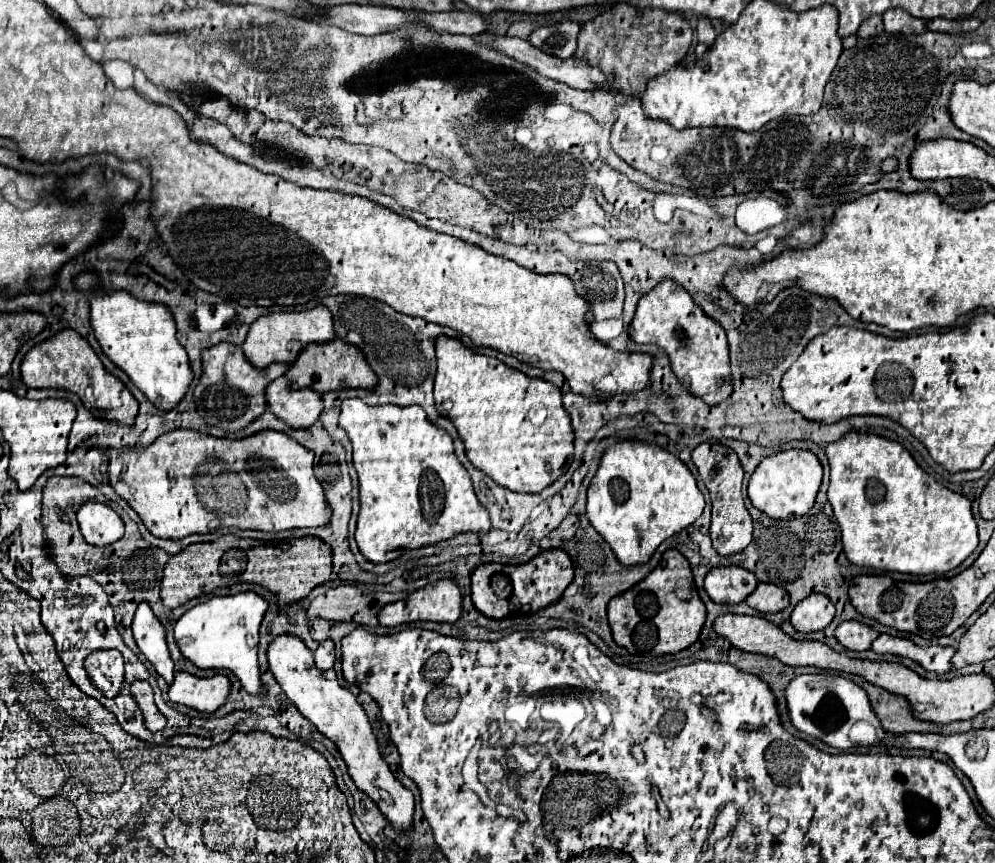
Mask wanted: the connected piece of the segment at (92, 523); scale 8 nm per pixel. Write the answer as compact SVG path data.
M87 500L77 510L77 522L83 538L95 546L107 546L123 536L123 522L109 506Z

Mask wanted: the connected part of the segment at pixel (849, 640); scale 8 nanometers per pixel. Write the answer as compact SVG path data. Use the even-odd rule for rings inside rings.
M849 620L849 622L841 622L835 630L835 638L847 648L847 650L869 650L871 642L879 636L879 632L875 632L873 628Z

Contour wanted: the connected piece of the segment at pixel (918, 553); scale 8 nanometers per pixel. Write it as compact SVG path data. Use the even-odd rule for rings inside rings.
M849 430L839 440L829 442L825 454L831 466L827 500L841 526L843 552L851 564L905 574L943 574L959 566L977 548L977 524L971 514L971 502L923 472L901 444L883 436Z

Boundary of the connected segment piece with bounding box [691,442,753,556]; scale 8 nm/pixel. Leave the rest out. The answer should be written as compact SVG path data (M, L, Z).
M703 442L699 444L693 454L691 454L709 494L711 494L711 502L713 502L713 510L711 510L711 540L713 540L713 548L721 554L721 556L731 556L735 552L741 552L749 542L751 542L751 532L753 532L753 520L743 504L743 496L741 496L741 480L743 480L743 466L737 458L737 454L723 446L723 444L709 444Z

